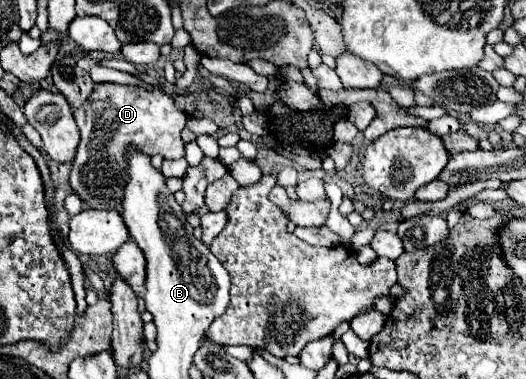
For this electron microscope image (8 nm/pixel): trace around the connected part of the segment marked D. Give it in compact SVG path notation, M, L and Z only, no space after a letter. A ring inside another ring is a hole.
M98 83L92 99L74 113L74 119L80 129L80 145L78 153L72 161L70 171L70 187L72 191L90 207L90 209L116 209L122 211L124 187L128 183L128 149L136 149L146 155L162 155L164 159L182 159L184 143L180 139L180 131L186 127L186 115L174 107L174 101L166 93L150 93L142 91L134 85L114 85L114 83Z

